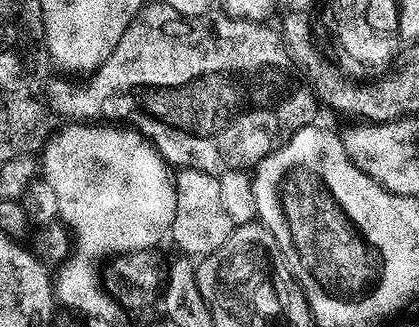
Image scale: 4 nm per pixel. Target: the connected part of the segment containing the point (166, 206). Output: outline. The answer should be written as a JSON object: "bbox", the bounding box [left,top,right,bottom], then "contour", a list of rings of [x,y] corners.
{"bbox":[42,123,176,310],"contour":[[[68,123],[65,129],[60,129],[49,136],[43,150],[42,158],[44,157],[44,173],[42,179],[46,183],[50,183],[51,190],[54,191],[54,199],[57,203],[57,214],[59,220],[67,226],[67,230],[74,242],[74,252],[68,257],[63,264],[59,266],[58,272],[54,277],[54,297],[57,302],[60,301],[69,310],[74,307],[89,308],[99,302],[100,297],[100,260],[103,257],[107,259],[116,259],[125,253],[133,253],[139,249],[151,249],[159,246],[160,236],[167,234],[172,227],[174,219],[174,207],[176,206],[176,183],[174,180],[173,170],[170,168],[167,161],[153,147],[151,141],[144,136],[143,133],[131,127],[117,127],[112,123]]]}

